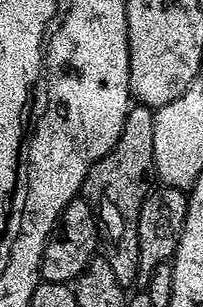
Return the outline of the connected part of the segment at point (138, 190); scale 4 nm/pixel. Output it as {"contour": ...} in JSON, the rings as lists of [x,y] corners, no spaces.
{"contour":[[[140,103],[130,108],[115,147],[111,147],[111,151],[107,151],[107,155],[103,155],[91,171],[87,171],[87,179],[81,188],[81,193],[97,216],[104,259],[111,263],[111,271],[122,287],[134,284],[139,272],[139,211],[143,207],[143,199],[151,192],[149,177],[151,181],[155,155],[153,114],[154,110]]]}

